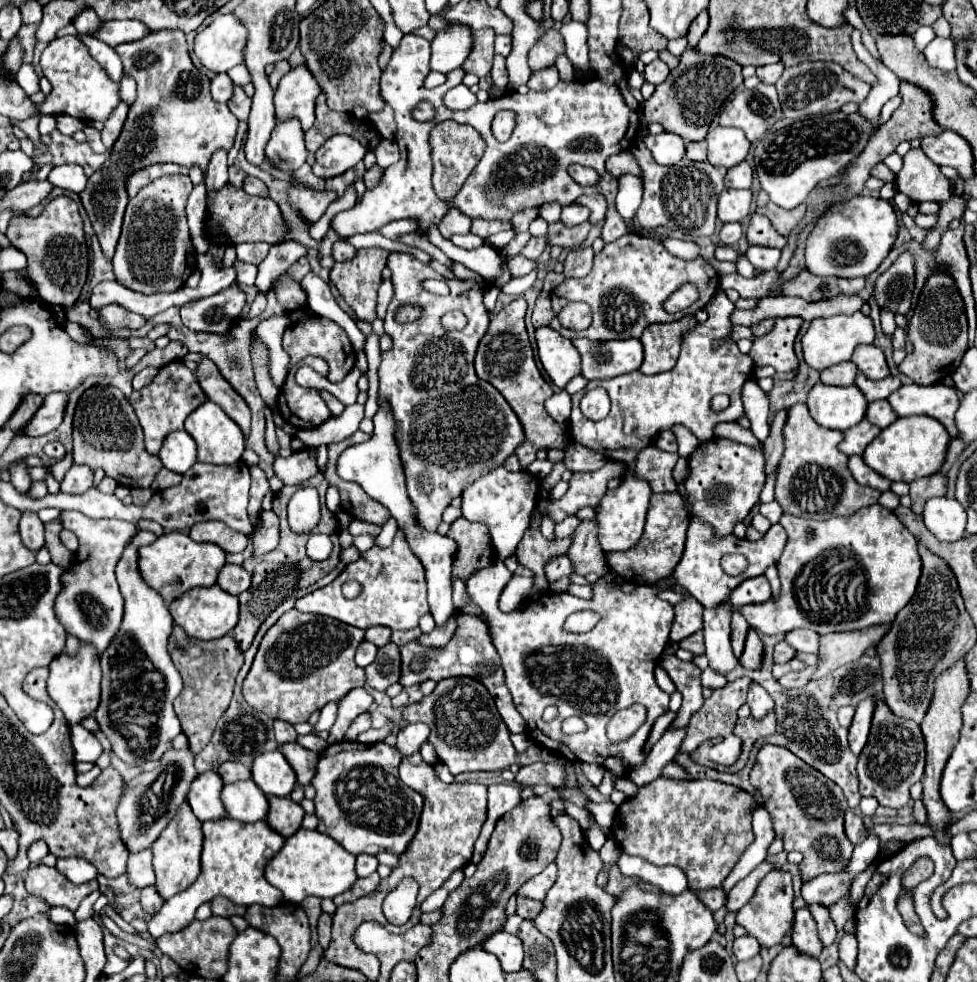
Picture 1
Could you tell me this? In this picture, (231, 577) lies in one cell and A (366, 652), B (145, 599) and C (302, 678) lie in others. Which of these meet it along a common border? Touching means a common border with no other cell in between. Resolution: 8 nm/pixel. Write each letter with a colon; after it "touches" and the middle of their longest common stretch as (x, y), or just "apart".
A: apart
B: apart
C: apart

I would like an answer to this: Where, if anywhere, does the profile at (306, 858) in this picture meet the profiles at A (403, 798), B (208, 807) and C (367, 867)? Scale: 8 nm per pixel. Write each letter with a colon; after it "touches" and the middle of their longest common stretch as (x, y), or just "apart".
A: touches (336, 841)
B: apart
C: touches (355, 866)

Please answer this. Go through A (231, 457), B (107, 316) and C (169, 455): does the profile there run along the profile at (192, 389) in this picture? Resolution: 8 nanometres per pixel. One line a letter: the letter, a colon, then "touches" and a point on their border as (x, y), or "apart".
A: touches (192, 412)
B: apart
C: touches (166, 436)

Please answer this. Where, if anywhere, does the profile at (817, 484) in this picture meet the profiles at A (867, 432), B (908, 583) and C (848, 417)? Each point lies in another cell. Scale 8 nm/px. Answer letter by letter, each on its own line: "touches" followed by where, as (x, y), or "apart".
A: touches (839, 449)
B: touches (829, 517)
C: touches (819, 423)

